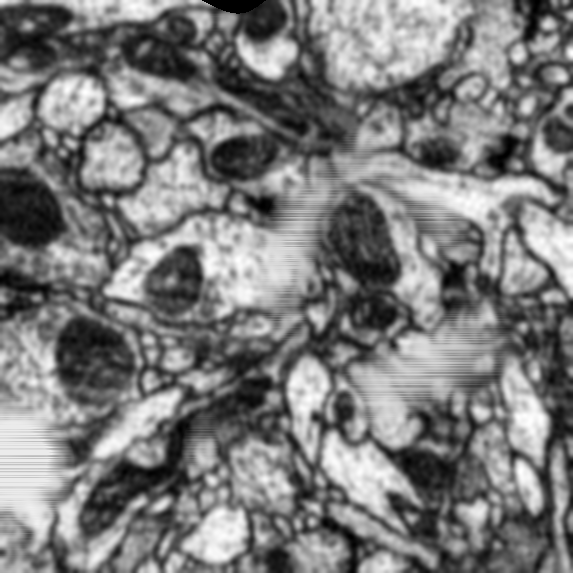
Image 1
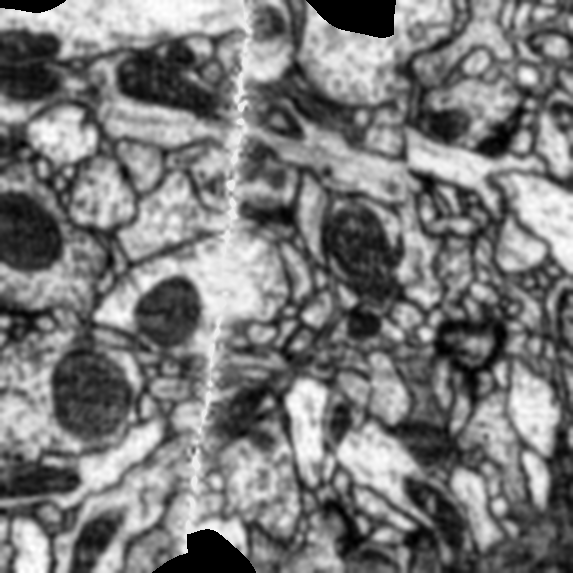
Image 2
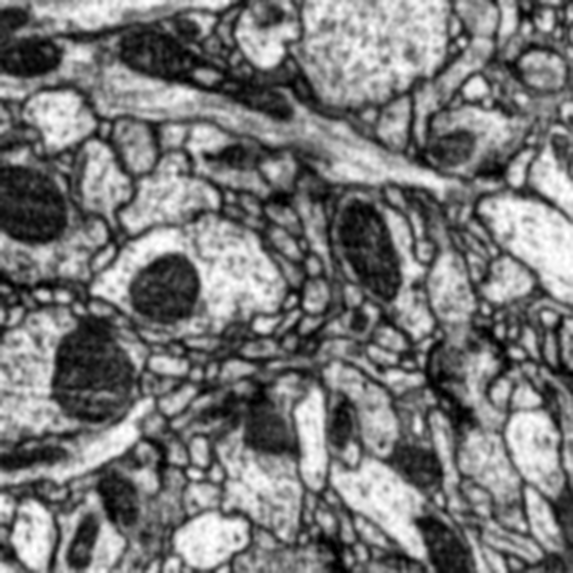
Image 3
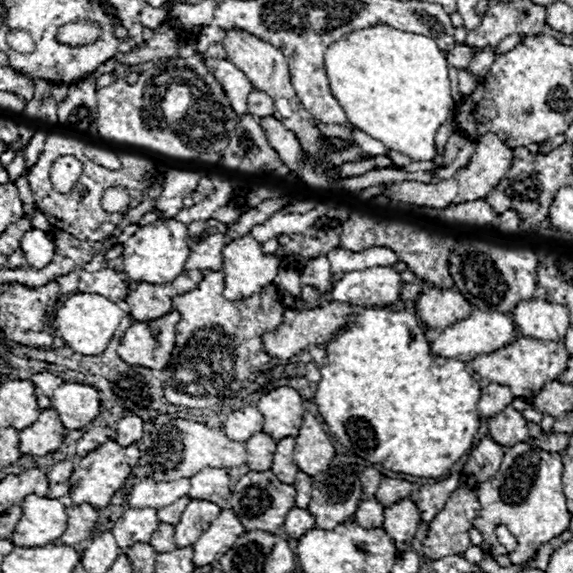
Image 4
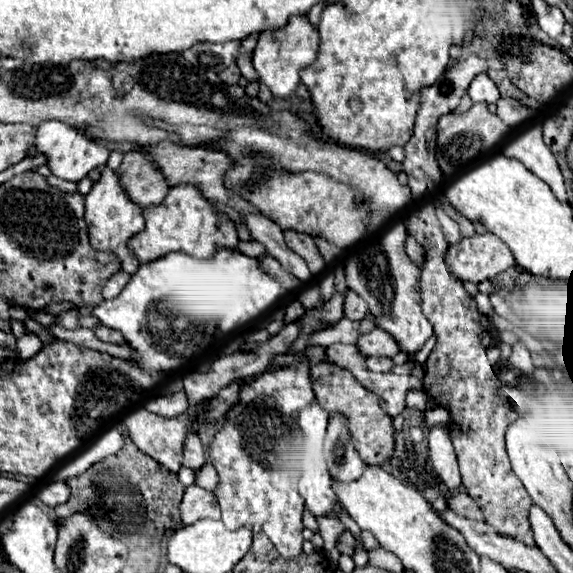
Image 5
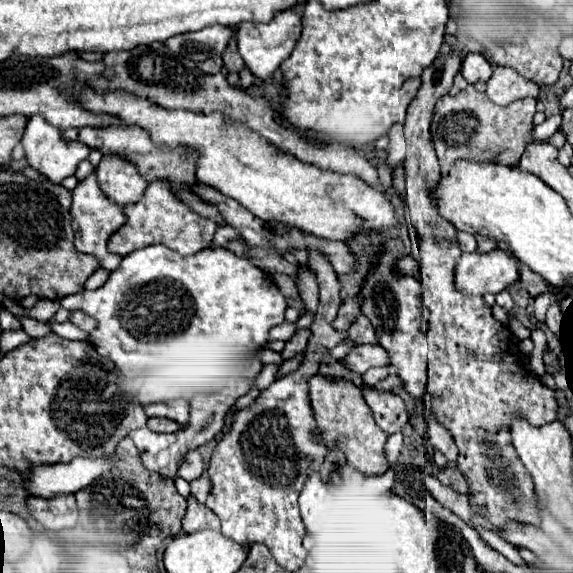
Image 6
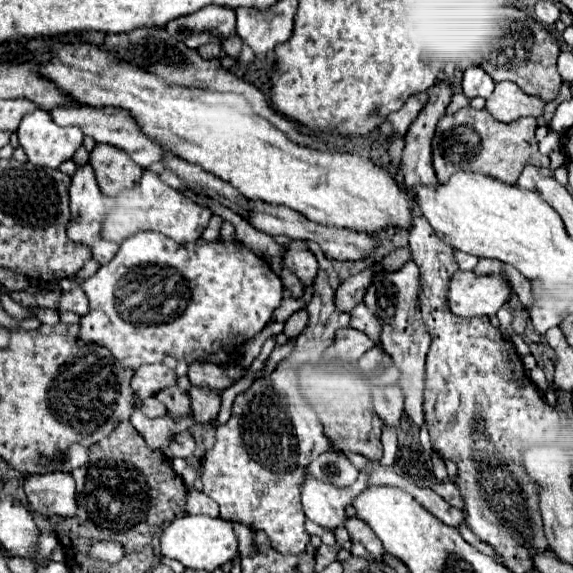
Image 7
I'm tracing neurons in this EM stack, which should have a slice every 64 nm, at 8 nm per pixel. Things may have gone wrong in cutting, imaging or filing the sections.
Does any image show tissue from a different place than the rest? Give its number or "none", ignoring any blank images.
4

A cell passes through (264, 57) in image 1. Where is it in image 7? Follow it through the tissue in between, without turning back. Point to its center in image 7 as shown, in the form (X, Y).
(262, 30)

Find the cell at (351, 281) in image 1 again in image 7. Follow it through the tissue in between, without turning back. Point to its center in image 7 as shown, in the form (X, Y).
(361, 319)

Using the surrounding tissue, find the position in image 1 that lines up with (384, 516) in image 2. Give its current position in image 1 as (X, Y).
(381, 542)

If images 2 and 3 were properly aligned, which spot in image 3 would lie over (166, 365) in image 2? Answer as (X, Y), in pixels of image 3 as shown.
(169, 339)

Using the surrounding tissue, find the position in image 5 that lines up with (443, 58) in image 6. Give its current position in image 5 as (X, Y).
(449, 76)

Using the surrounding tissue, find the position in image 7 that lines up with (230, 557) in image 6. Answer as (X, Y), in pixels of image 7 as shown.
(229, 540)

